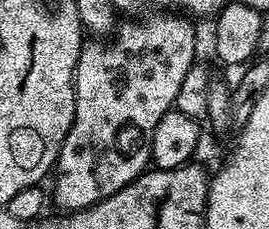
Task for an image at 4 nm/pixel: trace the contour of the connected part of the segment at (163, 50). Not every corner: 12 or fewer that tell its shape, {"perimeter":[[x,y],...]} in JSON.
{"perimeter":[[185,18],[82,43],[52,177],[62,213],[150,167],[198,59]]}

